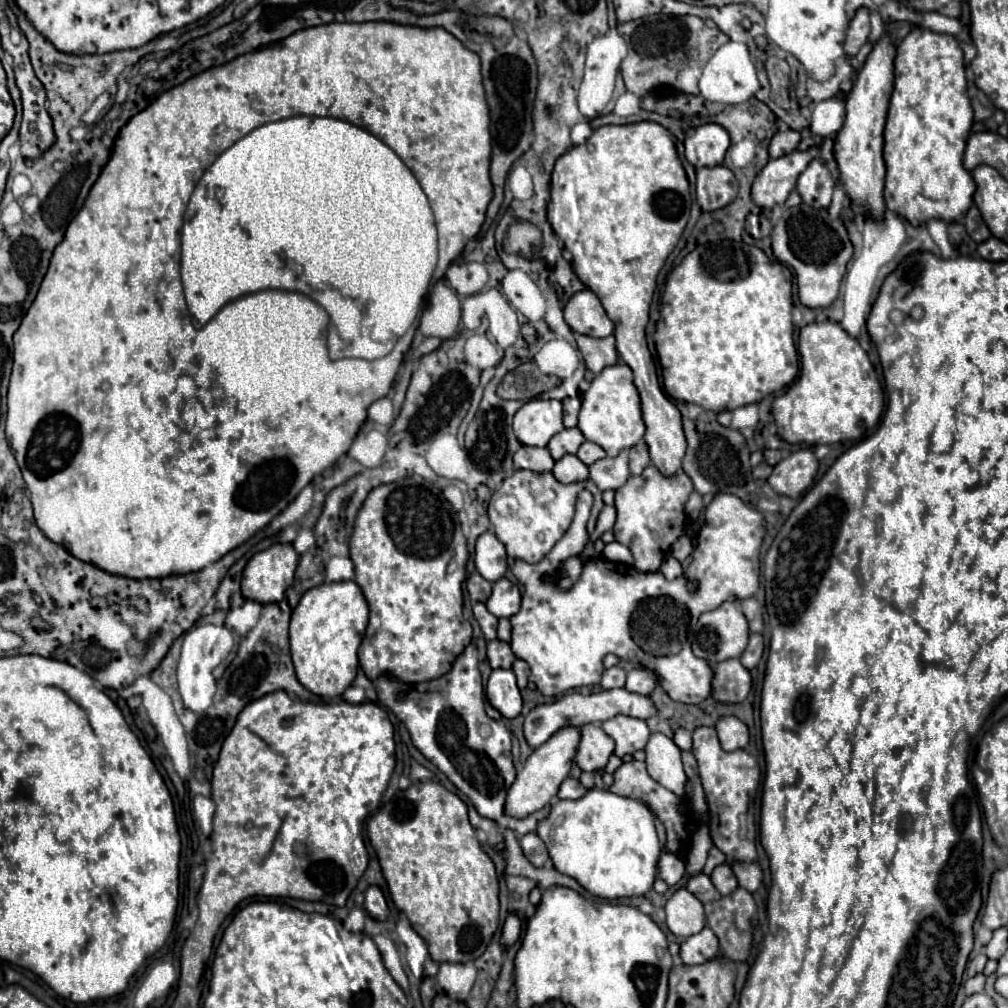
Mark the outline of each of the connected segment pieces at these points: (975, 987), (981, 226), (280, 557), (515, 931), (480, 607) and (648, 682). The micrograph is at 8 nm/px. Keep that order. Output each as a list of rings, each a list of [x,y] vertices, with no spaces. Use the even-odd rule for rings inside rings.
[[[978,974],[974,978],[968,978],[966,984],[964,984],[964,990],[966,990],[966,996],[972,996],[976,992],[982,992],[984,990],[984,984],[986,984],[986,976],[984,974]]]
[[[970,206],[970,210],[966,212],[966,216],[964,216],[964,226],[966,226],[966,232],[970,234],[970,238],[972,238],[974,242],[978,242],[978,244],[990,238],[990,230],[986,228],[986,224],[984,224],[984,220],[982,220],[978,208],[974,208],[974,206]]]
[[[274,544],[252,556],[242,574],[242,594],[260,604],[280,602],[294,580],[298,554],[292,544]]]
[[[510,914],[502,926],[502,936],[500,936],[500,944],[504,948],[516,944],[516,940],[520,938],[520,918],[516,914]]]
[[[474,604],[474,618],[478,620],[482,632],[484,632],[484,638],[486,640],[494,640],[496,638],[496,624],[498,624],[498,618],[494,614],[490,614],[486,610],[484,604]]]
[[[634,668],[628,672],[628,678],[626,678],[626,690],[628,692],[634,692],[634,694],[642,694],[642,696],[648,696],[656,686],[656,676],[654,672],[646,670],[646,668]]]

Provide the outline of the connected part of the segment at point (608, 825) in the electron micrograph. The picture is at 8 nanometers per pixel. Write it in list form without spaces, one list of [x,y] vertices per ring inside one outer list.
[[[588,790],[580,800],[558,800],[552,804],[550,816],[538,824],[536,834],[544,840],[548,854],[558,872],[576,878],[588,892],[600,898],[644,896],[652,890],[656,880],[656,866],[660,858],[660,840],[652,820],[652,812],[640,800],[618,796],[608,790]]]

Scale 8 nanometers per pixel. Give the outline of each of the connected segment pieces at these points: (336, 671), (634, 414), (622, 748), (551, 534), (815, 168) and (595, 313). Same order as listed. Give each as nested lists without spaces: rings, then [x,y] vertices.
[[[354,580],[320,584],[308,590],[292,612],[290,622],[290,652],[302,686],[318,696],[340,696],[356,678],[358,646],[366,624],[368,604]]]
[[[614,364],[604,368],[590,384],[588,392],[582,400],[582,410],[578,416],[578,428],[584,430],[584,438],[588,442],[604,448],[608,456],[618,456],[620,450],[632,448],[644,436],[644,422],[640,412],[638,390],[632,384],[632,372],[626,364]]]
[[[614,716],[606,722],[602,722],[604,732],[616,742],[616,756],[634,754],[636,750],[642,750],[650,738],[650,730],[644,720],[632,718],[632,716]]]
[[[516,470],[510,478],[506,478],[490,500],[488,516],[494,526],[494,534],[504,544],[508,556],[526,560],[530,564],[540,562],[570,528],[576,496],[580,490],[590,490],[594,496],[592,514],[588,520],[588,532],[592,534],[596,526],[596,518],[604,506],[602,492],[596,488],[592,480],[584,480],[576,484],[560,484],[552,472],[536,474],[526,470]]]
[[[812,160],[806,172],[798,178],[798,192],[804,204],[812,208],[828,208],[830,192],[834,190],[834,178],[830,178],[828,168],[820,160]]]
[[[590,290],[576,292],[568,300],[564,308],[564,320],[574,332],[586,334],[592,338],[604,338],[614,332],[612,320],[606,316],[598,296]]]

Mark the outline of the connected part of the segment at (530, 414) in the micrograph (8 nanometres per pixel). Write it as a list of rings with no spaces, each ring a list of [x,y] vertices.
[[[530,400],[514,414],[514,434],[526,446],[546,446],[548,440],[562,432],[562,402]]]

